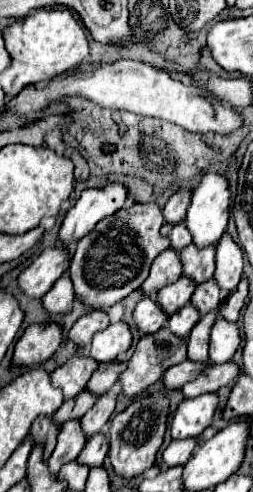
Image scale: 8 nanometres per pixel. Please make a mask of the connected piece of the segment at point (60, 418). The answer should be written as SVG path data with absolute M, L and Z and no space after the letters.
M85 391L83 395L79 395L75 401L65 401L55 413L53 413L53 423L57 427L61 427L67 421L73 419L81 419L95 403L95 395L91 395L89 391Z

